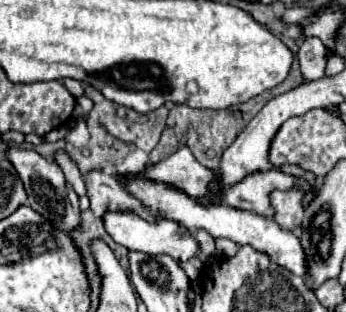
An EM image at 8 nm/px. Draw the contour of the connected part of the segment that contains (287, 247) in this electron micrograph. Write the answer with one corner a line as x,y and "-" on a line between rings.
136,179
136,181
128,183
126,189
132,195
136,195
146,207
156,211
158,215
164,215
166,219
172,219
172,221
184,225
190,231
206,229
214,239
228,237
238,245
252,245
256,251
264,251
266,255
270,255
270,259
274,263
278,263
280,267
286,267
294,275
300,275
300,277
308,275
308,261
306,261
306,253
300,245
300,239
294,237
290,231
284,231
284,229
276,227
274,219
266,219
262,215
232,209
232,207
226,207
226,205
200,207
196,203
196,199
188,199
188,195
180,195
180,191
172,191
172,187
164,187
164,183
148,183
146,179

